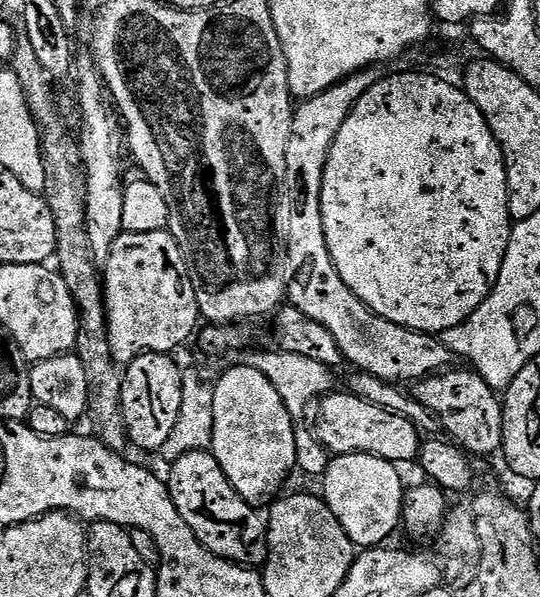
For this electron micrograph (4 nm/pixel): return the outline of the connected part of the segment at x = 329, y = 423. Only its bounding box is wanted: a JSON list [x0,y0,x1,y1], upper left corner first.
[312,392,420,464]

